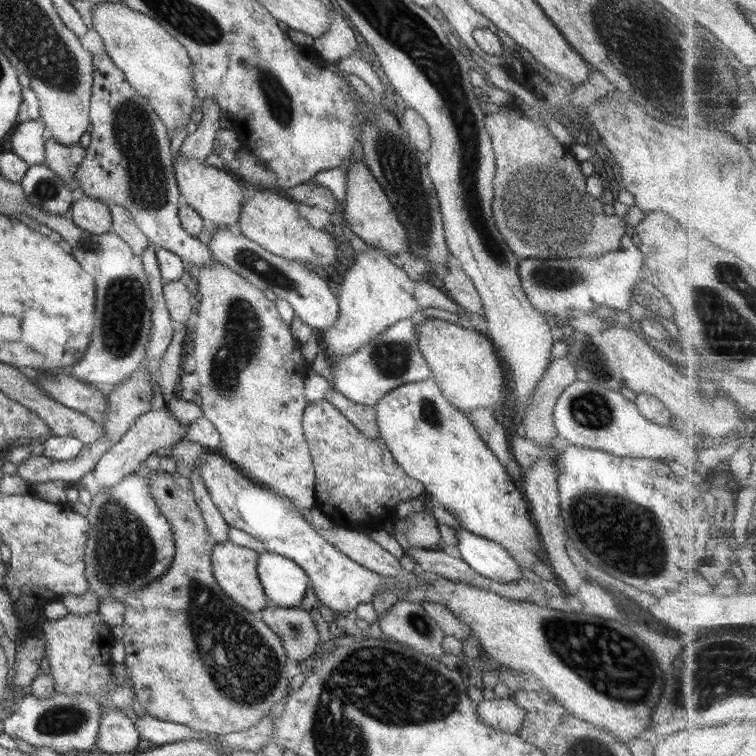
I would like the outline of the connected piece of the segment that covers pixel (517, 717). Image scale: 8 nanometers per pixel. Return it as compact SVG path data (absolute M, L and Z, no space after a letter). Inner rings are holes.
M512 697L509 699L483 700L475 705L478 716L489 727L494 727L510 734L517 733L522 728L526 711L518 707Z

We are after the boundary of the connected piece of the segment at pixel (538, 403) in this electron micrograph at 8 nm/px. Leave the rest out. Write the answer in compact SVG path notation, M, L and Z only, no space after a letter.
M566 357L553 360L547 372L543 374L543 378L540 380L536 390L534 390L532 402L530 402L530 406L526 408L526 413L523 415L522 420L520 420L526 427L527 438L534 440L544 451L550 449L550 445L553 445L554 439L559 436L554 427L553 412L561 393L564 392L564 389L569 384L576 381L576 372L574 366L571 365L572 362L569 362Z

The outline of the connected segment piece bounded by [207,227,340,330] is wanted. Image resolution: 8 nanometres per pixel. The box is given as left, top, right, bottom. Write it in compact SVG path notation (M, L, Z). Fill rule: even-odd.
M217 227L217 230L211 232L211 240L207 245L215 261L231 268L232 272L243 276L261 291L273 290L279 299L288 301L294 313L312 329L326 330L336 325L340 313L338 298L330 292L326 280L322 280L320 275L310 271L304 264L280 258L231 228Z

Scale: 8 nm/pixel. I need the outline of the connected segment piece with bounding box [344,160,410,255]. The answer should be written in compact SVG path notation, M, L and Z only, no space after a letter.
M362 160L348 163L346 178L348 178L344 216L347 222L346 229L358 236L364 244L372 245L384 251L385 254L398 255L402 250L408 252L410 250L408 232L406 232L404 224L400 222L400 218L398 218L398 215L394 212L392 204L390 204L388 197L384 194L384 189L374 178L374 175L372 175L366 163Z

